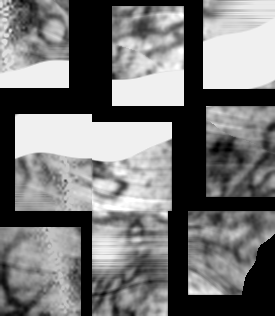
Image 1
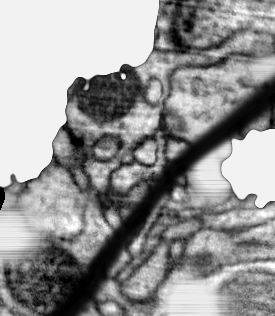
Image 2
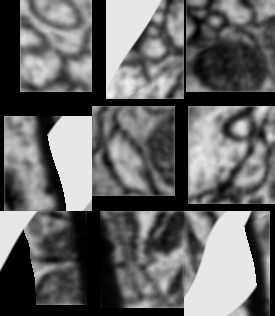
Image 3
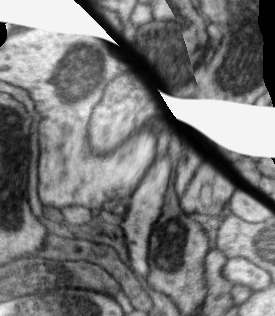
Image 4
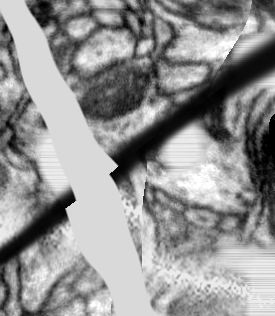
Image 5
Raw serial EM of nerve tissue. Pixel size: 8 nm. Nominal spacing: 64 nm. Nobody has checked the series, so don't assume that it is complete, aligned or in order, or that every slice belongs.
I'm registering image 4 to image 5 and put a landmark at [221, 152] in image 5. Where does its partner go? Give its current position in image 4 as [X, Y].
[62, 129]

